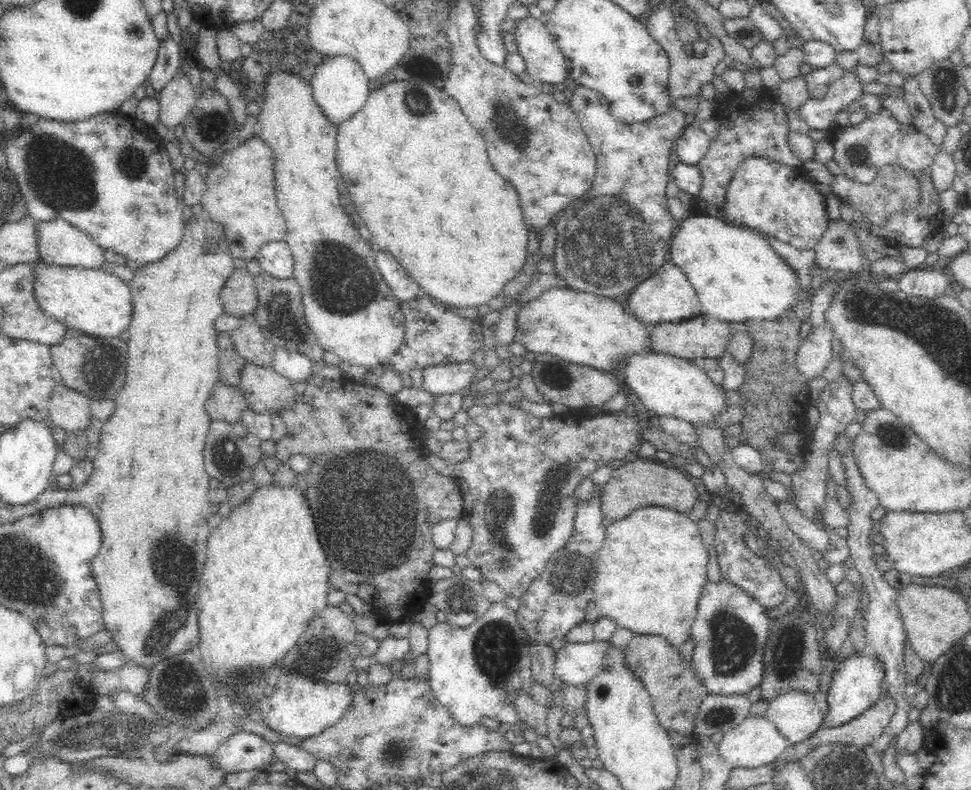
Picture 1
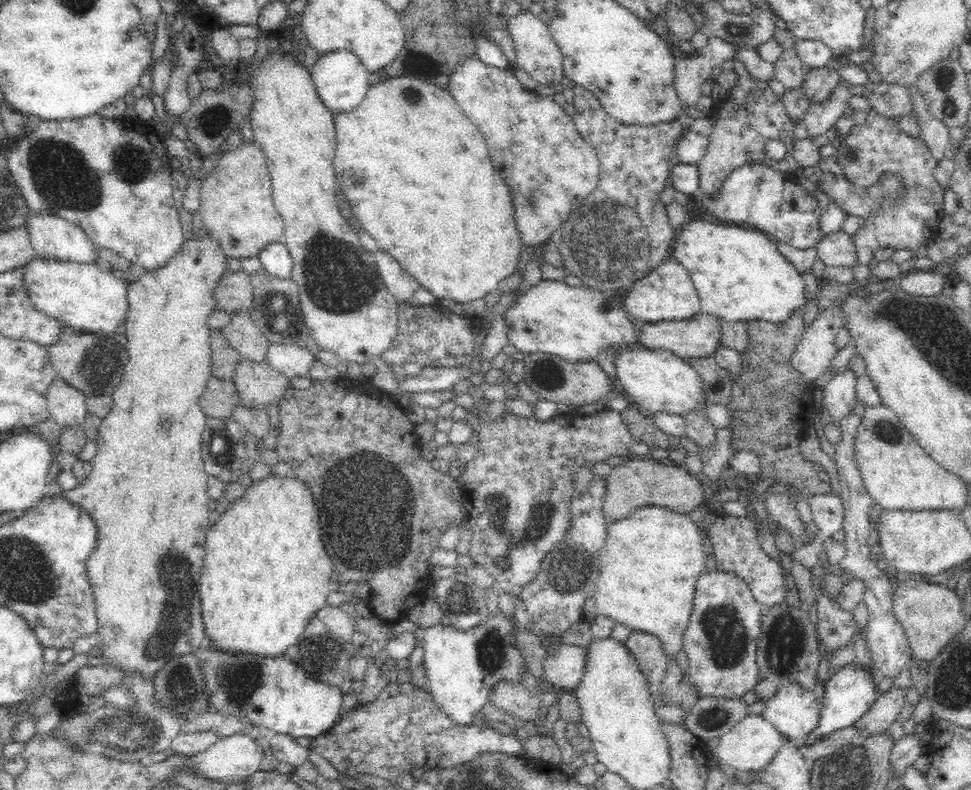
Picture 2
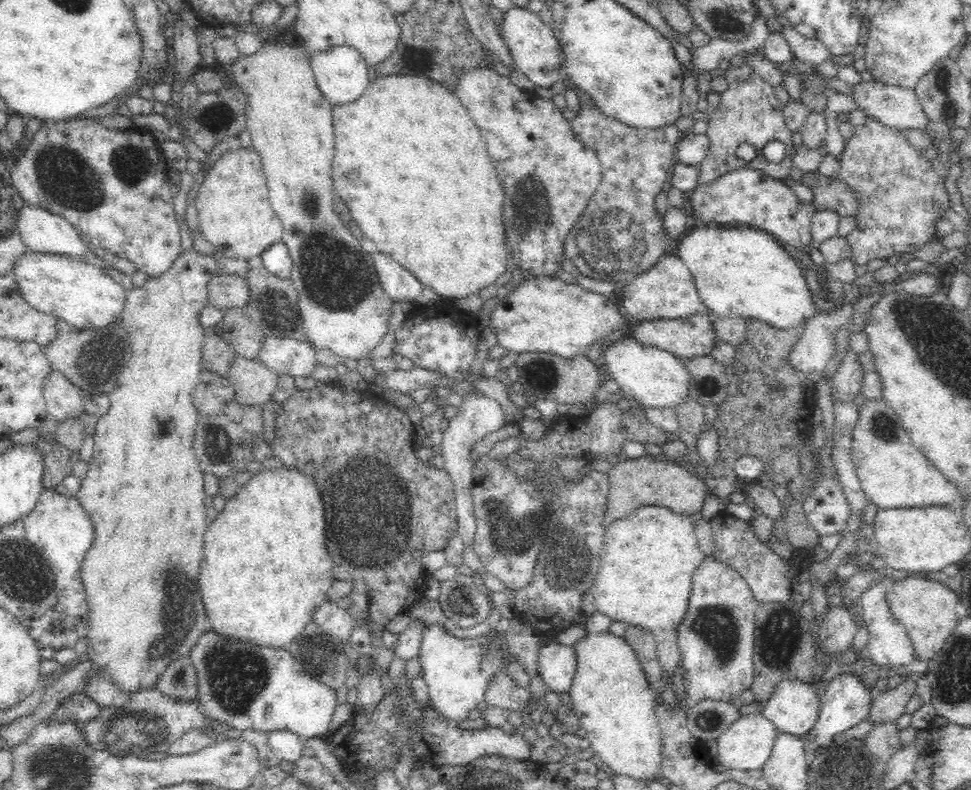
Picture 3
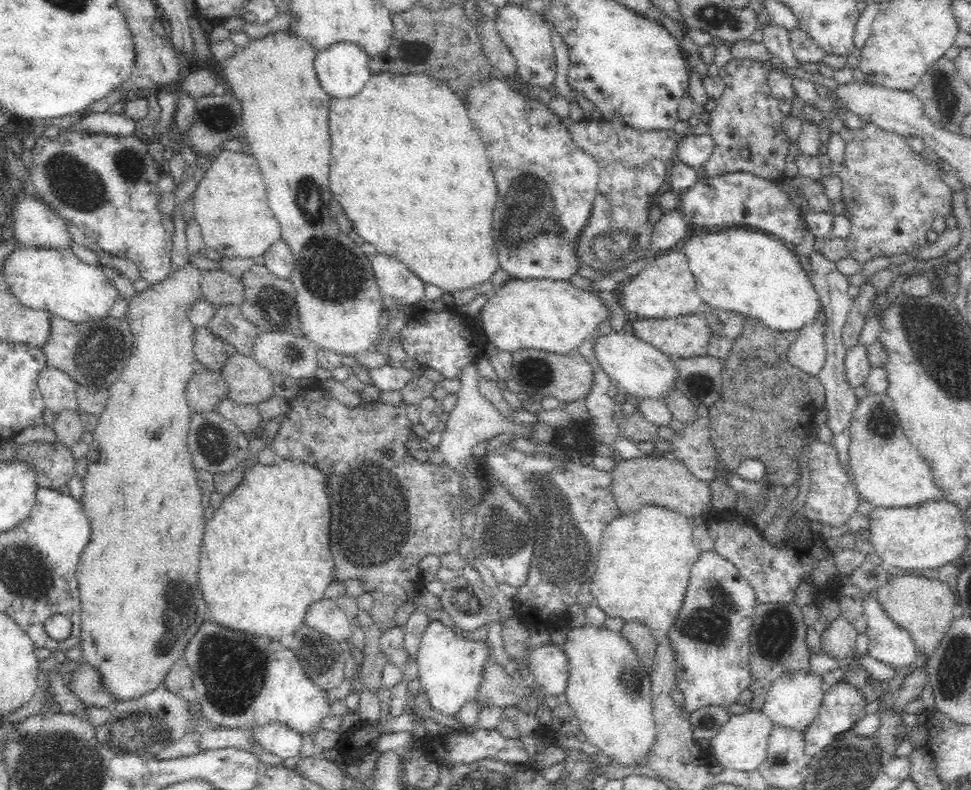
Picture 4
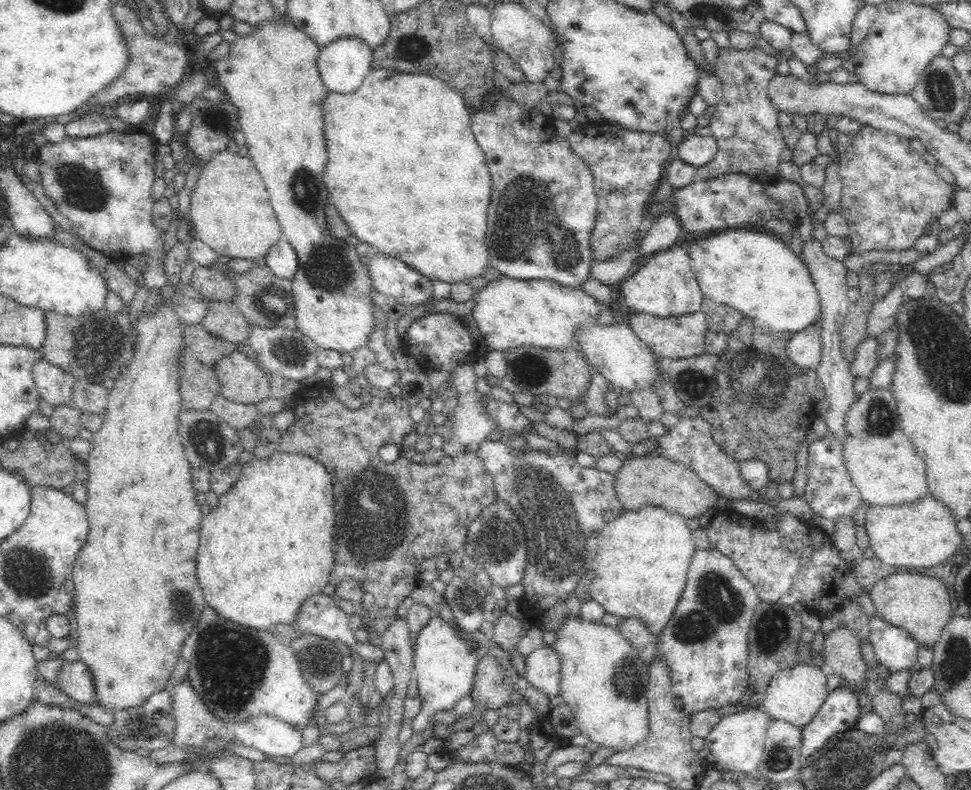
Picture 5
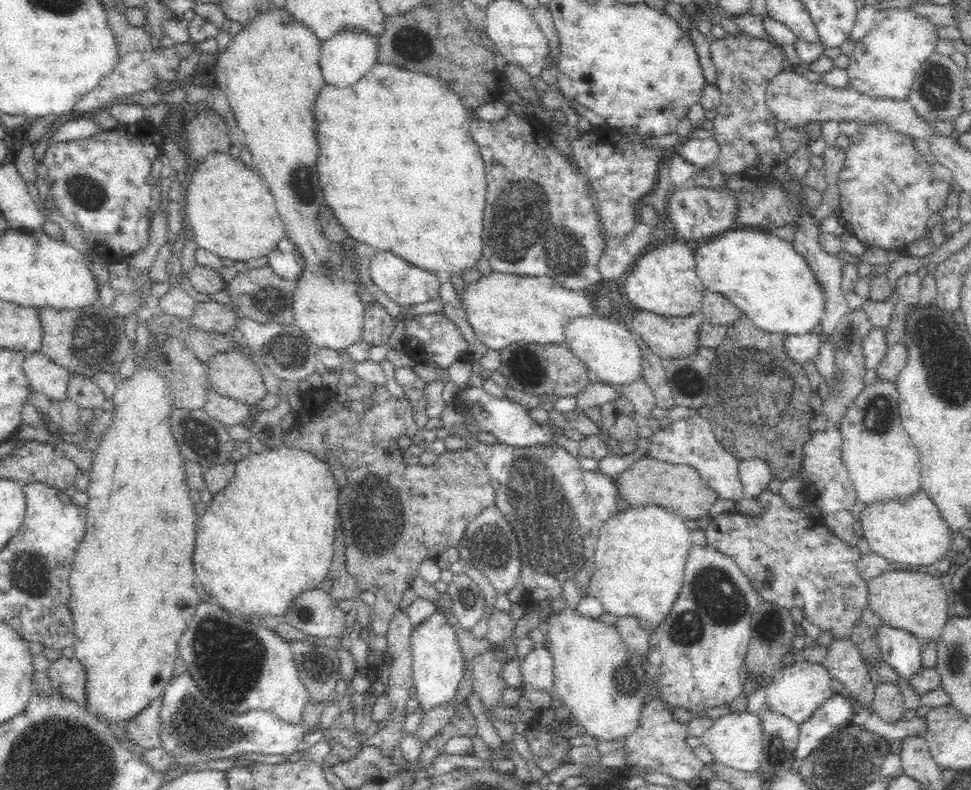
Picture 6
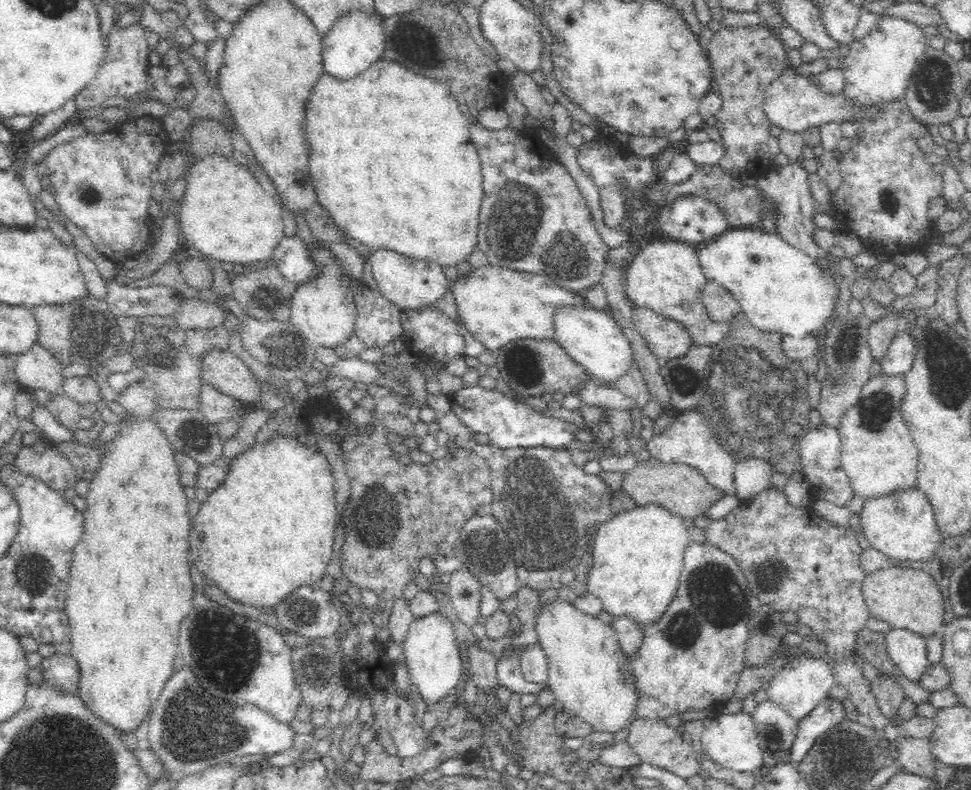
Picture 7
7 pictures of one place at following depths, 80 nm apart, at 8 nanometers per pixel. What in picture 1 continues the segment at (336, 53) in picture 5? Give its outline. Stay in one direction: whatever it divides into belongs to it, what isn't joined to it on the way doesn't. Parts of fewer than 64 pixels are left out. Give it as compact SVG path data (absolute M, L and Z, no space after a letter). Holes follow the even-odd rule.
M332 55L323 57L311 76L312 93L316 103L330 121L337 124L351 114L354 114L366 102L370 94L368 77L360 63L352 55Z

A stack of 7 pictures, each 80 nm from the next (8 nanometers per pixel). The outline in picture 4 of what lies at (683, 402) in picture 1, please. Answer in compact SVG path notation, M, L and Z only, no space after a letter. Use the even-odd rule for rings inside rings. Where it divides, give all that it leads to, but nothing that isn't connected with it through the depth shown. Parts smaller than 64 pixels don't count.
M625 327L620 332L596 335L592 344L592 354L601 370L607 374L612 386L620 390L622 397L661 398L664 392L674 390L674 367L672 360L660 353L652 345L640 340Z

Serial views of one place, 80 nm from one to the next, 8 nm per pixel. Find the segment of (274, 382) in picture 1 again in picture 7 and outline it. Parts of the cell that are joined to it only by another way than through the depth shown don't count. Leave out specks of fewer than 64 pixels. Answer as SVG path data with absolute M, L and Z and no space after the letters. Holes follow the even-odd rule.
M210 350L200 355L200 379L219 392L252 407L262 394L254 374L240 358L230 351Z

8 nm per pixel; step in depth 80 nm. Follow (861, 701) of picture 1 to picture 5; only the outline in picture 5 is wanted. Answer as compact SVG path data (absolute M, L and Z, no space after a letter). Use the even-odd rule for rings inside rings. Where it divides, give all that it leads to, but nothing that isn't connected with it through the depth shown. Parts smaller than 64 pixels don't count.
M838 687L829 692L814 718L801 727L801 758L805 760L824 747L836 734L854 728L860 710L860 702L852 689Z

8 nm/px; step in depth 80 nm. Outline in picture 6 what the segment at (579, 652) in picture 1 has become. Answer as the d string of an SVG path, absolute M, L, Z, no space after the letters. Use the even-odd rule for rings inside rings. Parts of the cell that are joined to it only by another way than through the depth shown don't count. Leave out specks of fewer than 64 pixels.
M536 645L534 650L526 654L521 660L521 676L529 687L543 690L552 694L553 674L552 657L548 650L541 645Z

